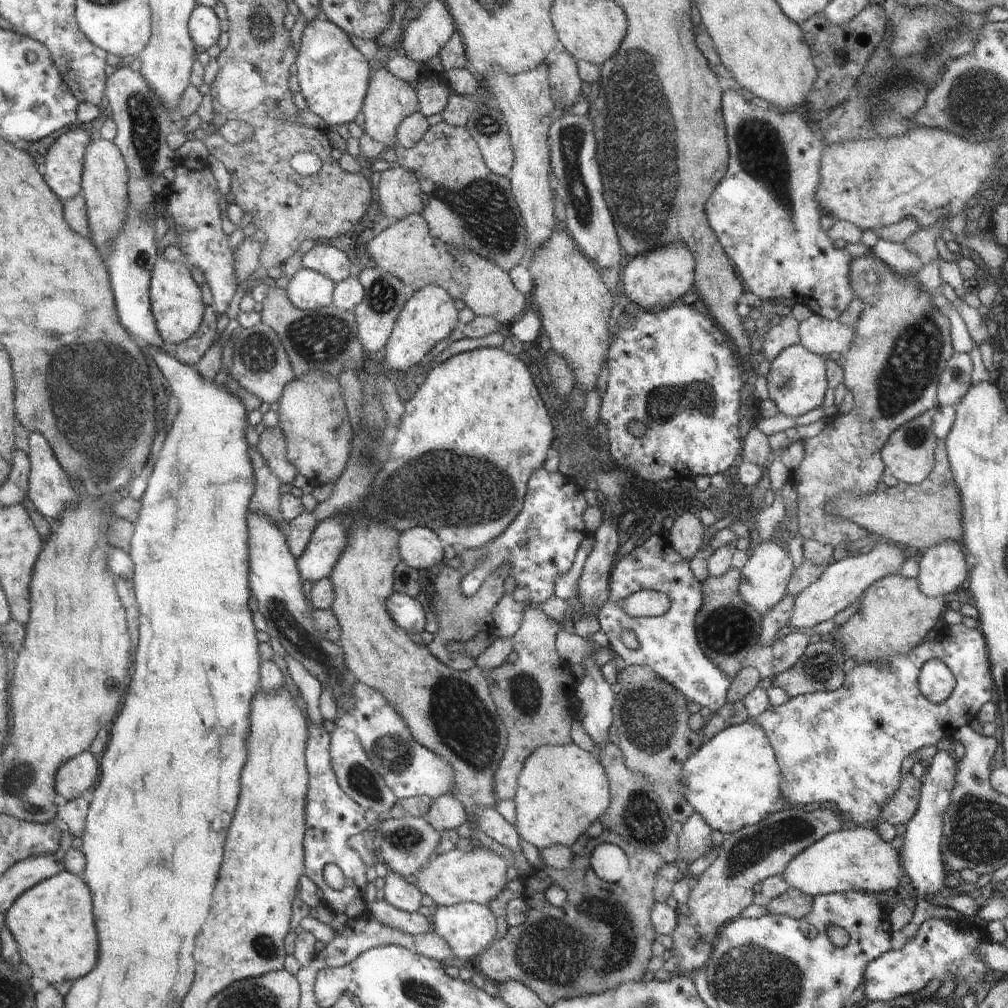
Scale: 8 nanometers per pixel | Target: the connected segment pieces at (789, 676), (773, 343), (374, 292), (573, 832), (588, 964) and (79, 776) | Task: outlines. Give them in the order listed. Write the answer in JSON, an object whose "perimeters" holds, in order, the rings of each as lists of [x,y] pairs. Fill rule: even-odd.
{"perimeters":[[[[835,639],[832,642],[820,641],[817,644],[809,644],[804,654],[802,654],[802,658],[789,670],[776,675],[772,684],[774,687],[782,688],[790,697],[839,690],[840,686],[843,686],[846,681],[844,672],[846,658],[844,650],[836,644]]],[[[792,313],[784,316],[778,325],[768,326],[762,338],[764,356],[772,361],[784,348],[798,345],[800,343],[798,328],[799,322]]],[[[372,265],[372,268],[362,268],[359,282],[363,284],[366,297],[359,306],[355,307],[355,316],[358,320],[358,336],[363,343],[364,349],[369,357],[381,355],[388,343],[388,338],[394,332],[395,323],[402,313],[402,306],[406,306],[408,296],[412,294],[408,286],[404,286],[398,278],[387,271]]],[[[574,743],[543,745],[528,758],[524,774],[520,774],[515,795],[516,831],[520,838],[542,850],[556,844],[572,848],[580,834],[604,814],[610,806],[608,782],[604,768],[594,753],[582,750]]],[[[604,831],[598,838],[590,839],[582,848],[580,854],[573,856],[571,866],[556,870],[551,867],[533,869],[532,874],[522,879],[525,892],[522,896],[528,908],[526,921],[516,927],[510,927],[506,935],[496,940],[480,958],[480,970],[494,982],[516,980],[529,990],[532,990],[548,1007],[558,1001],[582,997],[592,994],[602,994],[606,990],[618,988],[628,982],[638,982],[648,978],[648,970],[652,970],[652,946],[656,941],[656,928],[652,926],[650,910],[655,906],[653,896],[656,872],[664,864],[658,852],[648,852],[637,845],[630,844],[618,834]],[[612,843],[623,850],[628,856],[628,866],[632,878],[616,883],[606,883],[593,872],[590,856],[600,844]],[[552,884],[559,885],[566,892],[564,906],[552,906],[544,894]]],[[[87,751],[60,770],[58,791],[61,796],[72,801],[83,797],[84,792],[96,786],[98,778],[100,778],[100,762],[91,751]]]]}

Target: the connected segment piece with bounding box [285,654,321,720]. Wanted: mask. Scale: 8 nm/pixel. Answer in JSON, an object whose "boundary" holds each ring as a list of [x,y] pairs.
{"boundary":[[[286,654],[285,660],[290,678],[298,687],[302,698],[306,700],[306,704],[308,704],[308,715],[314,720],[321,720],[319,710],[319,699],[321,696],[320,682],[312,674],[309,674],[308,670],[296,658],[292,658],[290,654]]]}

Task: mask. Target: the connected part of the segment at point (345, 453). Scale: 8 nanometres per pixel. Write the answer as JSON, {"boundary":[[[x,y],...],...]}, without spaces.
{"boundary":[[[316,370],[292,380],[278,402],[279,426],[287,438],[288,460],[309,482],[314,480],[313,486],[336,482],[350,458],[352,426],[340,388],[334,378]]]}

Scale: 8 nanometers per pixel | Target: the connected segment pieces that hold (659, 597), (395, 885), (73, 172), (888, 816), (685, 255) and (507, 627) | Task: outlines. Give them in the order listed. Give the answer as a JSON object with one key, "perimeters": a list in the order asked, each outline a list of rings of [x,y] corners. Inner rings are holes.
{"perimeters":[[[[645,589],[624,599],[622,606],[628,615],[656,617],[665,614],[670,609],[670,602],[665,593]]],[[[396,872],[386,874],[383,889],[385,902],[397,910],[415,912],[422,905],[421,891]]],[[[72,128],[49,149],[44,176],[64,203],[83,194],[86,154],[92,140],[88,130]]],[[[908,773],[904,776],[894,800],[883,808],[879,821],[888,822],[891,826],[905,826],[913,817],[922,794],[922,781]]],[[[682,242],[660,246],[656,250],[626,259],[620,270],[623,289],[630,304],[646,312],[668,308],[668,304],[674,304],[680,296],[686,296],[694,284],[694,256]]],[[[505,594],[492,612],[492,633],[498,638],[511,639],[514,635],[525,608],[523,603],[514,600],[512,594]]]]}

